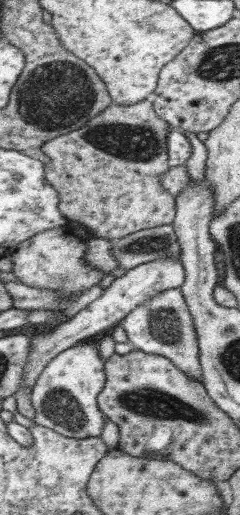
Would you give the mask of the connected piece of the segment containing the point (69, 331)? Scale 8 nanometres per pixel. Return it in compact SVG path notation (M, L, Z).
M165 257L149 263L137 265L127 273L115 279L111 285L105 289L103 294L71 319L59 324L52 331L36 332L31 336L31 355L29 363L25 367L25 377L21 388L29 387L34 389L37 380L43 375L43 370L61 352L71 349L71 347L87 340L91 336L97 336L105 332L110 332L131 312L137 310L143 303L155 298L157 293L163 293L169 289L181 288L186 280L185 265L182 257Z

